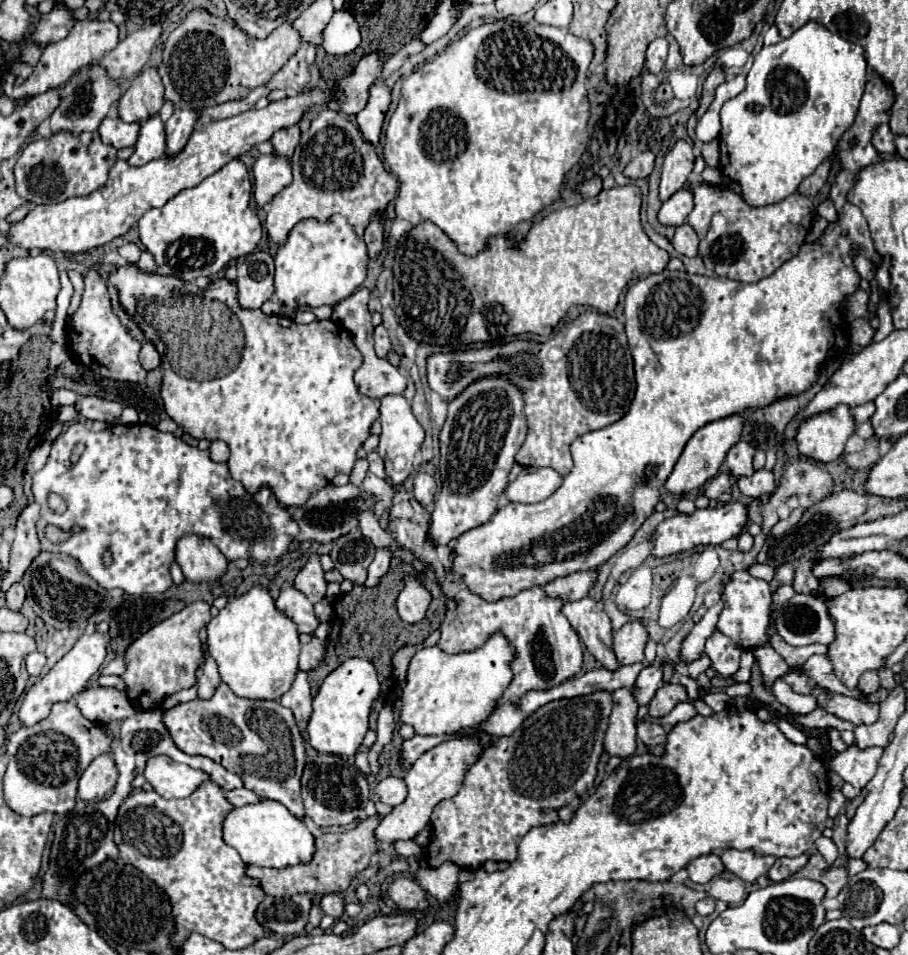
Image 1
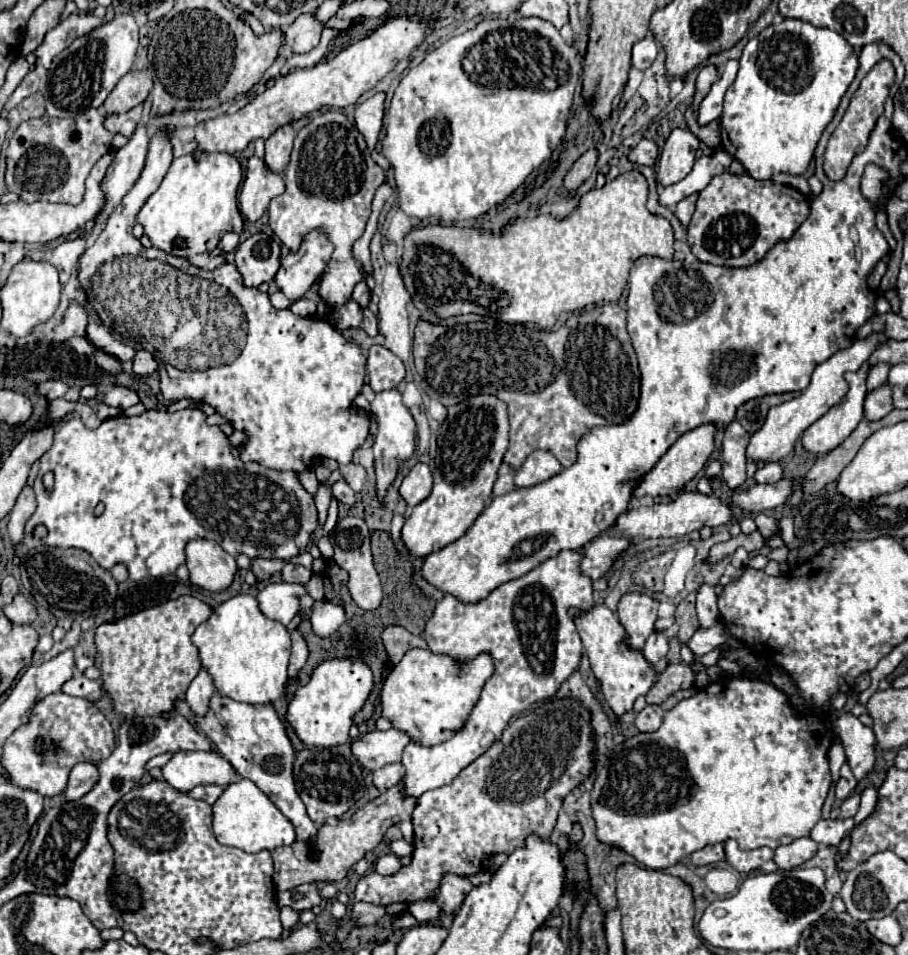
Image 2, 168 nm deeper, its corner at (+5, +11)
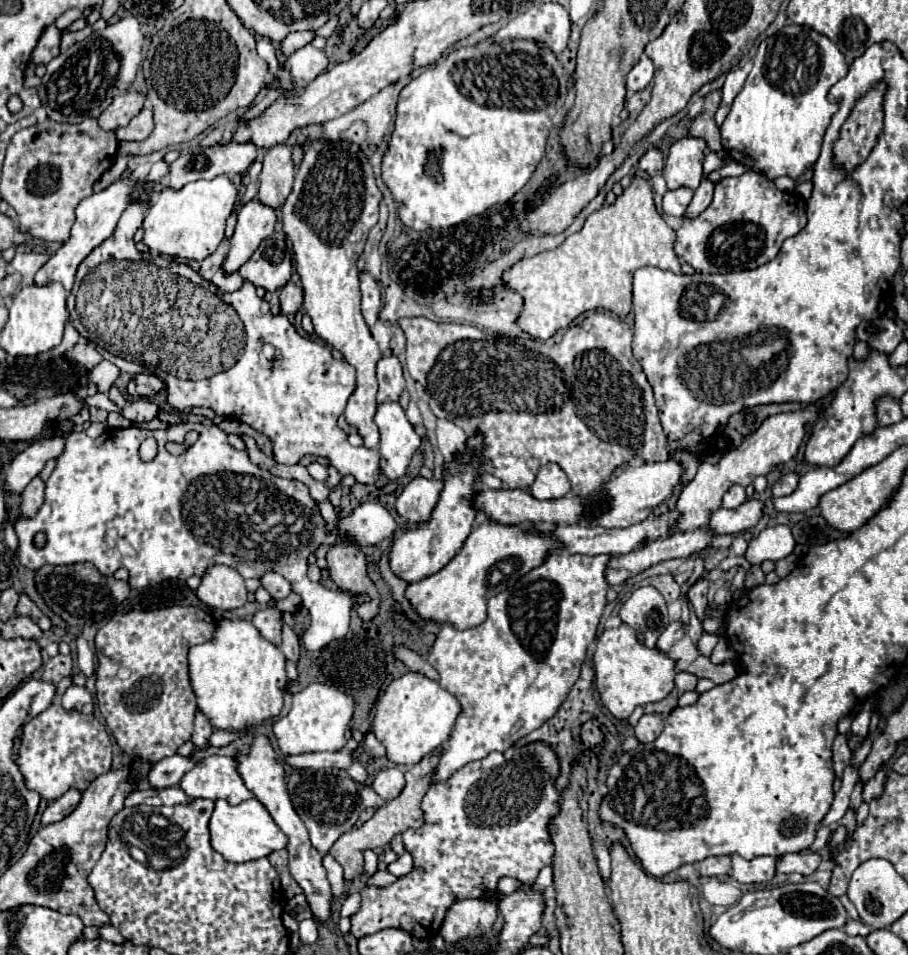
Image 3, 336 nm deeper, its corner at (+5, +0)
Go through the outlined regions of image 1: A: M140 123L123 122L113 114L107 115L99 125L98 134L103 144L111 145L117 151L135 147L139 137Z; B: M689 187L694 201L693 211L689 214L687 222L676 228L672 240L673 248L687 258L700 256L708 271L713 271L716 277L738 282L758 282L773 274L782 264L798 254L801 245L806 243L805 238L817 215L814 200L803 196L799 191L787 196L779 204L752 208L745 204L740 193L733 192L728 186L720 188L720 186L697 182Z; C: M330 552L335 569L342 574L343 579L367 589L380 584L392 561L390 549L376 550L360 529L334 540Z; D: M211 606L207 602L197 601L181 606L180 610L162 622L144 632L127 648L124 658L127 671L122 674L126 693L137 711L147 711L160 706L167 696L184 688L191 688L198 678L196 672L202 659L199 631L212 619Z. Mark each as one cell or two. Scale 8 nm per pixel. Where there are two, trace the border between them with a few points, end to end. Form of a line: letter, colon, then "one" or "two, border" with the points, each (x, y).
A: one
B: two, border (686, 223), (694, 229), (699, 239), (697, 246), (698, 254)
C: two, border (376, 550), (368, 567), (362, 584)
D: one

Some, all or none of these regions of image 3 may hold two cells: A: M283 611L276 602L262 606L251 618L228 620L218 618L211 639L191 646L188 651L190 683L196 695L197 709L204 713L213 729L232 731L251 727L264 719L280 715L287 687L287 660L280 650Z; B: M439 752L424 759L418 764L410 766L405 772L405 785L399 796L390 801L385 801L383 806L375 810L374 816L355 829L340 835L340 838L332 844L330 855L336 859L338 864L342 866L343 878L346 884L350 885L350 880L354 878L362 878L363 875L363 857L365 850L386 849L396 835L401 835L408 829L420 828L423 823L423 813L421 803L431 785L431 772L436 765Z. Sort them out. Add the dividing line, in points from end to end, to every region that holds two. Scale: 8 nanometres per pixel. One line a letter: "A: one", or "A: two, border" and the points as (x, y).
A: two, border (250, 618), (251, 623), (267, 639), (279, 647)
B: one

